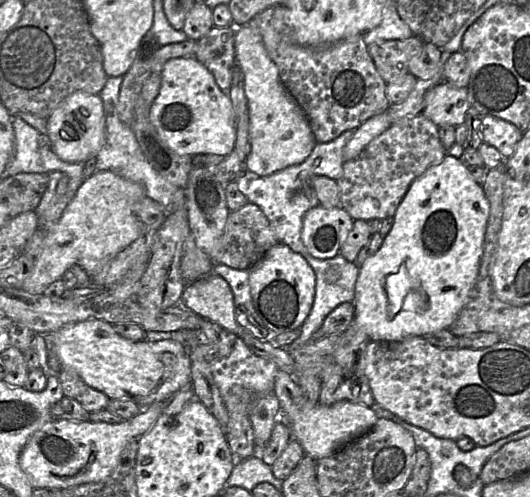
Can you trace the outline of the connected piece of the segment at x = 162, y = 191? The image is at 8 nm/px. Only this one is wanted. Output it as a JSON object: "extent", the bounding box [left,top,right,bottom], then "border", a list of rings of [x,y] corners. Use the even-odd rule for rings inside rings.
{"extent":[94,75,173,206],"border":[[[122,75],[108,77],[104,87],[99,92],[106,118],[106,141],[98,155],[94,158],[96,171],[110,170],[124,178],[138,182],[144,186],[147,197],[165,206],[170,206],[171,202],[173,202],[173,185],[153,168],[144,155],[131,127],[120,120],[118,105],[123,77]]]}

